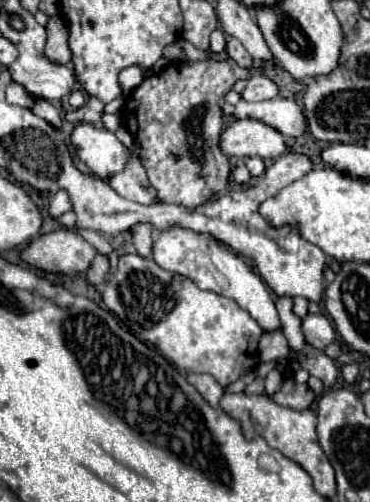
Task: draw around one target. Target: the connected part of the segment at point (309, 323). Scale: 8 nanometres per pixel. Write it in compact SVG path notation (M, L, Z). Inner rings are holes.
M307 315L303 319L303 331L307 341L317 349L325 349L329 343L333 343L336 335L331 321L325 315Z

